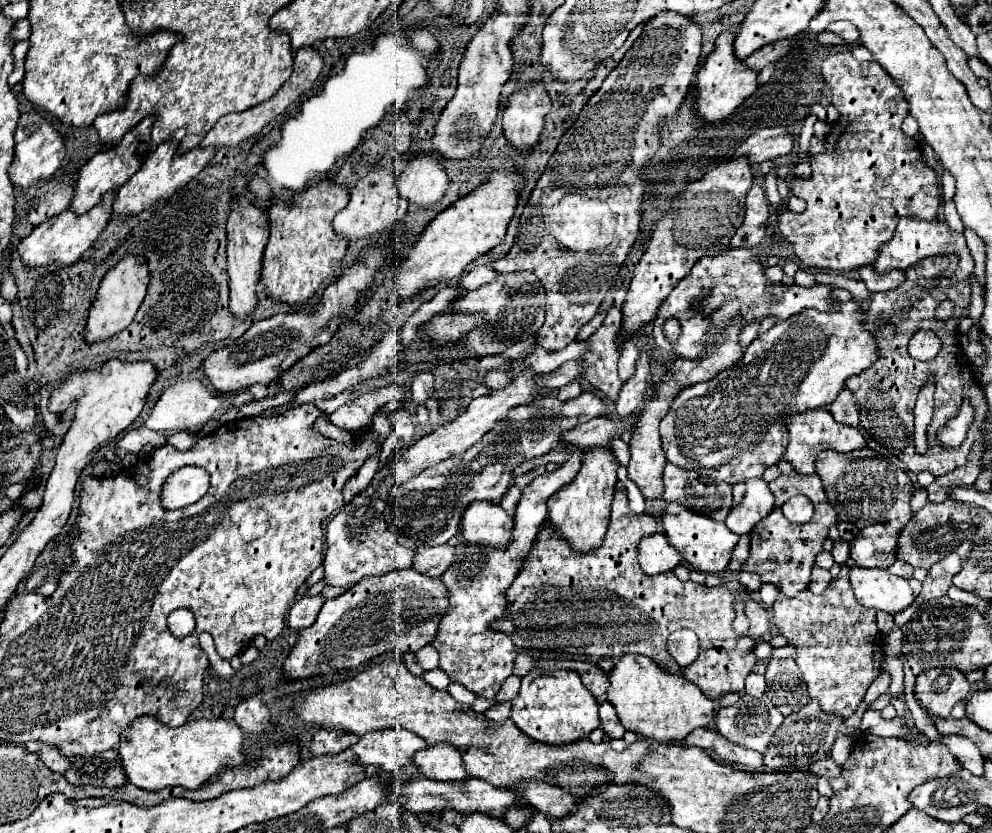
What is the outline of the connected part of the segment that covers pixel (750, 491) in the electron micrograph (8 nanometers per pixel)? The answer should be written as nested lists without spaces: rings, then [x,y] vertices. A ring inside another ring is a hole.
[[[749,479],[745,481],[745,485],[747,491],[743,501],[735,505],[725,519],[725,525],[737,535],[751,533],[751,529],[775,507],[775,499],[767,487],[767,481]]]

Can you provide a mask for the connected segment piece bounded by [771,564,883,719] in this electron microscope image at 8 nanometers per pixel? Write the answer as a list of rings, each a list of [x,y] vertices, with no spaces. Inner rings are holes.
[[[841,566],[838,577],[823,595],[815,595],[809,589],[797,597],[779,595],[773,603],[771,619],[779,635],[797,647],[795,661],[807,683],[809,697],[817,699],[823,711],[837,713],[843,719],[853,715],[869,685],[879,677],[883,663],[883,637],[875,623],[875,609],[857,603],[847,567]]]

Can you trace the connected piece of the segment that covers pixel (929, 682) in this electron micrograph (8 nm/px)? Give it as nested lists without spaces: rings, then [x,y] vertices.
[[[953,667],[927,669],[925,673],[917,675],[915,697],[931,723],[937,719],[947,719],[953,705],[963,701],[967,693],[969,683],[965,675]]]

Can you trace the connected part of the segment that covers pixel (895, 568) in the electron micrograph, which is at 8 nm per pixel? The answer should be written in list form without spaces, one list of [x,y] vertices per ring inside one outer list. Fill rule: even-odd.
[[[895,561],[889,569],[887,569],[889,573],[893,573],[893,575],[899,575],[899,577],[905,577],[905,579],[909,579],[911,575],[913,575],[913,567],[909,567],[909,563],[905,563],[905,561]]]

